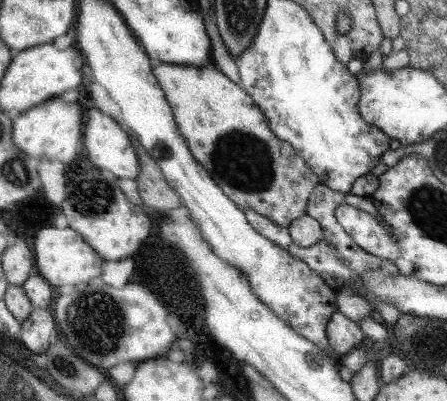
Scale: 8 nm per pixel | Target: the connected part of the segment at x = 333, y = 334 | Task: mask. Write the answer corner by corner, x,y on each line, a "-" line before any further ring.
335,311
331,321
327,323
327,334
330,347
333,347
334,353
339,356
357,349
366,336
360,324
339,311

